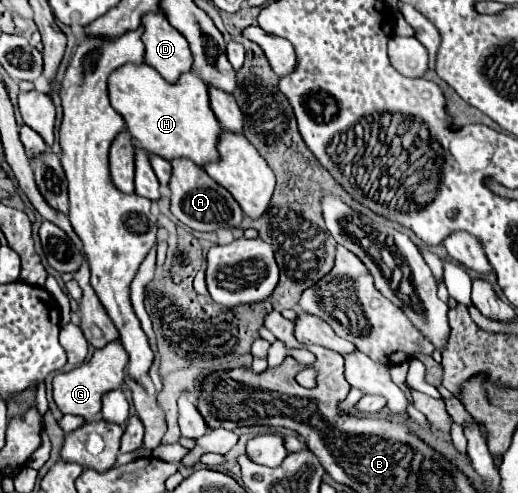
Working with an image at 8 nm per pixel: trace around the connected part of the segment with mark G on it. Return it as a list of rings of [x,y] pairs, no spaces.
[[[119,341],[109,343],[107,347],[95,351],[89,363],[83,363],[69,373],[57,373],[53,377],[53,401],[59,407],[63,415],[77,415],[85,421],[93,421],[99,417],[101,411],[101,397],[113,389],[119,389],[125,379],[125,367],[127,367],[129,355],[123,349]]]

